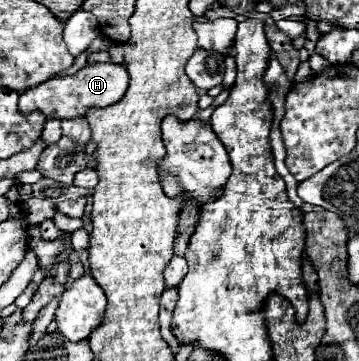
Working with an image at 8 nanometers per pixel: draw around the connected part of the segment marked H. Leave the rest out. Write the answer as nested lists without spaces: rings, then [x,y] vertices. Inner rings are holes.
[[[93,62],[71,76],[53,76],[33,88],[27,88],[19,96],[19,108],[23,112],[41,110],[45,116],[55,116],[55,118],[83,116],[87,108],[109,106],[109,104],[115,104],[117,100],[121,100],[127,86],[129,86],[129,74],[127,74],[125,64]]]

